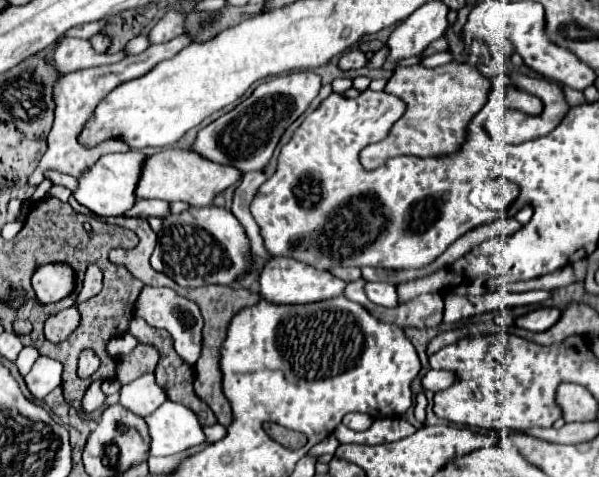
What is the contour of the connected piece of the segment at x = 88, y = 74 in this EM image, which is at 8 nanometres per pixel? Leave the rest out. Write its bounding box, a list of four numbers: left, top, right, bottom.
[28,35,192,187]

